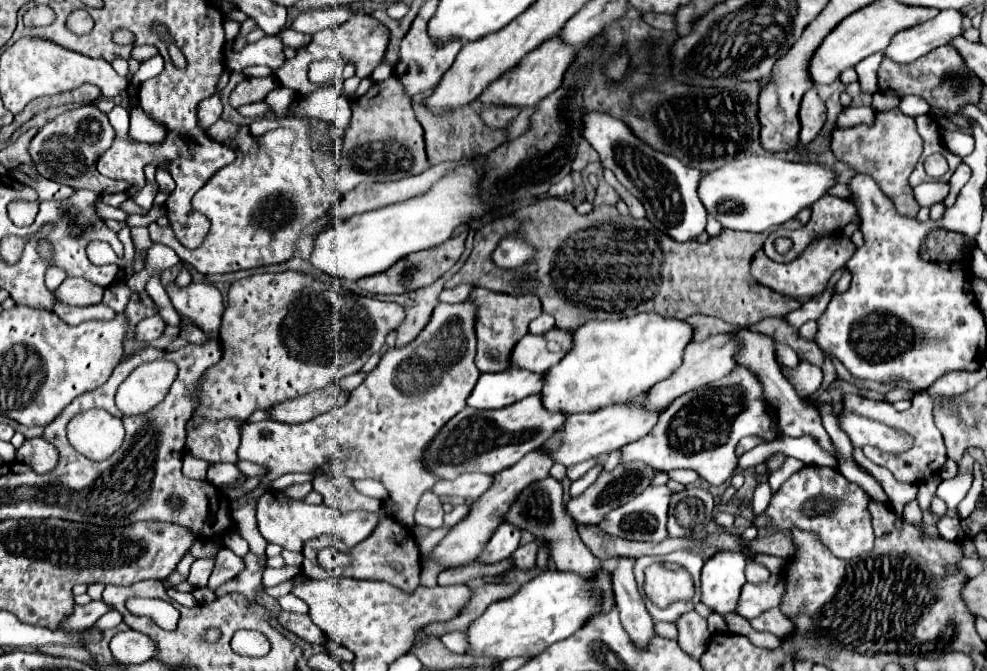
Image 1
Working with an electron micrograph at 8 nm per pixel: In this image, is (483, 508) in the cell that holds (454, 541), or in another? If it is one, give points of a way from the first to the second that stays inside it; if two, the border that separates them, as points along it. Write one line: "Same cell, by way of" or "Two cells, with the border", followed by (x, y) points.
Same cell, by way of (472, 527)

